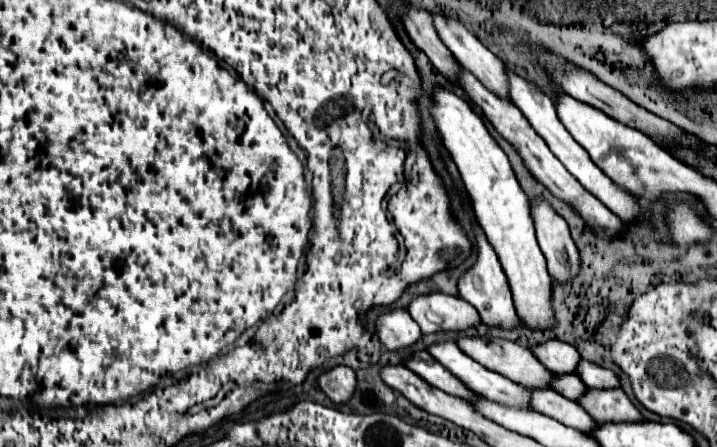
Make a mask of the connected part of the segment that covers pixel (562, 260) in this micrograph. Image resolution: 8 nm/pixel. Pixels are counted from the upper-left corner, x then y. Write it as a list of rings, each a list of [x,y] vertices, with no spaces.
[[[540,195],[530,201],[530,215],[534,221],[538,245],[548,261],[550,275],[558,281],[576,277],[576,269],[580,269],[580,257],[568,233],[566,221]]]

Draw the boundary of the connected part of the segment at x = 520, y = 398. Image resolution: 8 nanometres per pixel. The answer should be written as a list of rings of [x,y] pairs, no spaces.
[[[454,341],[432,343],[428,345],[428,353],[470,391],[484,393],[486,397],[496,397],[496,401],[508,401],[508,405],[528,405],[528,401],[524,401],[524,393],[520,393],[520,385],[476,363],[472,357],[462,353]]]

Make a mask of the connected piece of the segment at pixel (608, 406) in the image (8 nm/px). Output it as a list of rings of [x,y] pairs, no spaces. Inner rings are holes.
[[[586,389],[576,401],[594,421],[640,421],[642,415],[622,389]]]

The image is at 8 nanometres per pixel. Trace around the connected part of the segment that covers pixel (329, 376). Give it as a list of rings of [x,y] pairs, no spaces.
[[[336,365],[318,375],[318,385],[334,403],[346,403],[356,389],[356,375],[350,367]]]

